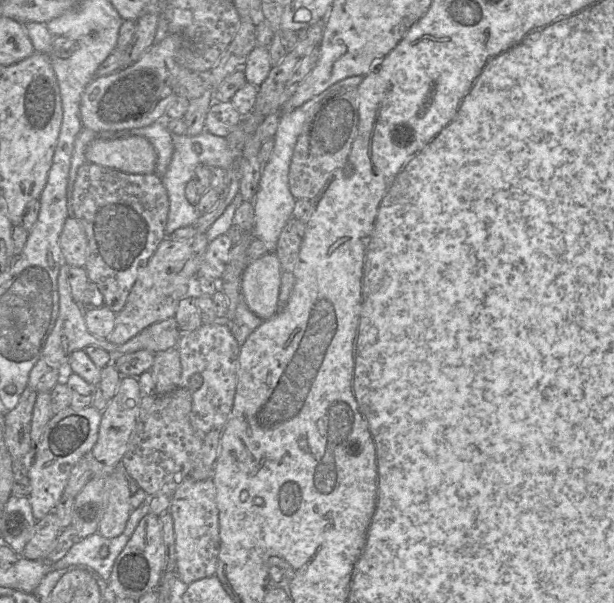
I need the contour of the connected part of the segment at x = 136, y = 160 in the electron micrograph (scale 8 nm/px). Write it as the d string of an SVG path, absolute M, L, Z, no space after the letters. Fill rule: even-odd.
M125 135L118 139L94 139L85 151L86 162L127 174L153 174L157 155L142 136Z

